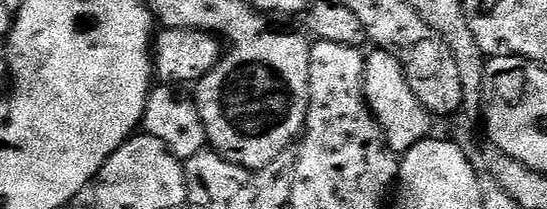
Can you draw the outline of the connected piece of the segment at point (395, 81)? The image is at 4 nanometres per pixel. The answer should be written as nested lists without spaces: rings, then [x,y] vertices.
[[[374,48],[365,59],[365,102],[369,110],[377,118],[381,133],[389,152],[403,155],[415,143],[426,140],[430,136],[429,121],[431,114],[415,99],[415,91],[411,91],[411,83],[395,55]]]

